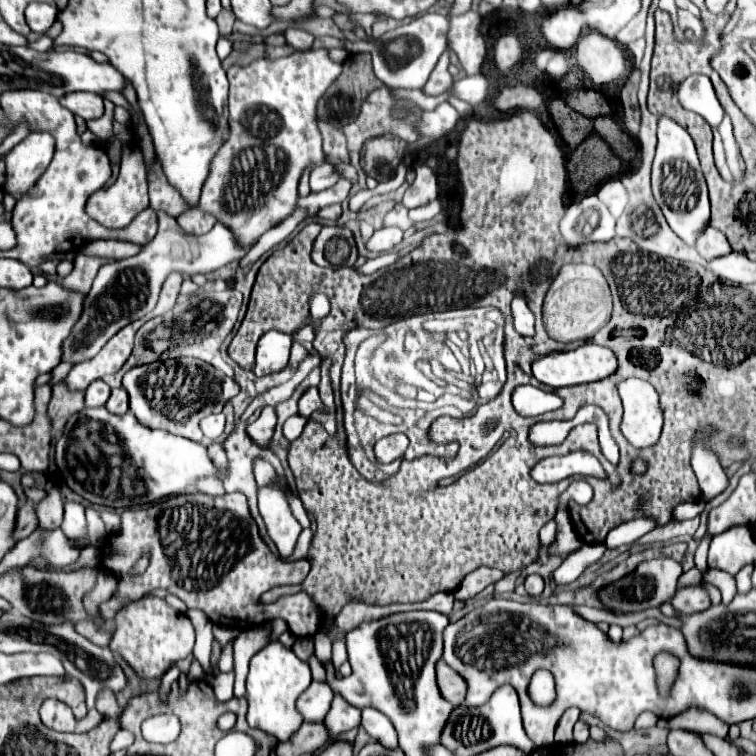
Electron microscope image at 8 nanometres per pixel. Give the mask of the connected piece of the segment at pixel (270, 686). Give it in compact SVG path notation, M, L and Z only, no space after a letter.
M278 640L270 642L250 660L250 674L246 680L248 724L274 736L278 742L288 742L304 722L296 708L296 700L310 686L310 682L312 674L308 664L300 660L290 648L284 648Z

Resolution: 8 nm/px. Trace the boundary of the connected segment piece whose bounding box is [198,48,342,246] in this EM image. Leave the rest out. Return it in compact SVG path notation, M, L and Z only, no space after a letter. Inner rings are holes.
M324 48L295 51L278 60L258 58L246 68L232 66L228 70L230 140L214 158L198 208L230 226L244 246L294 210L302 170L308 164L324 162L316 106L340 72L342 66L332 62ZM246 150L262 150L264 154L264 166L254 176L248 176L240 166L240 154Z

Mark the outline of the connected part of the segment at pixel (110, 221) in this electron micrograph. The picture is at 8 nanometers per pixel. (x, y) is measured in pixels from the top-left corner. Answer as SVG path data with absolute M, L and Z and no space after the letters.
M126 144L122 148L122 166L120 166L118 180L112 186L92 194L88 202L88 214L108 228L124 228L144 208L148 208L148 182L146 182L146 168L144 168L142 152L136 144Z

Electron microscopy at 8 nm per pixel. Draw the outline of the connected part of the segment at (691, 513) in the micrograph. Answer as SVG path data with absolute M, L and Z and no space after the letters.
M704 500L679 504L674 509L673 519L684 520L699 516L704 511L705 506L706 502Z

